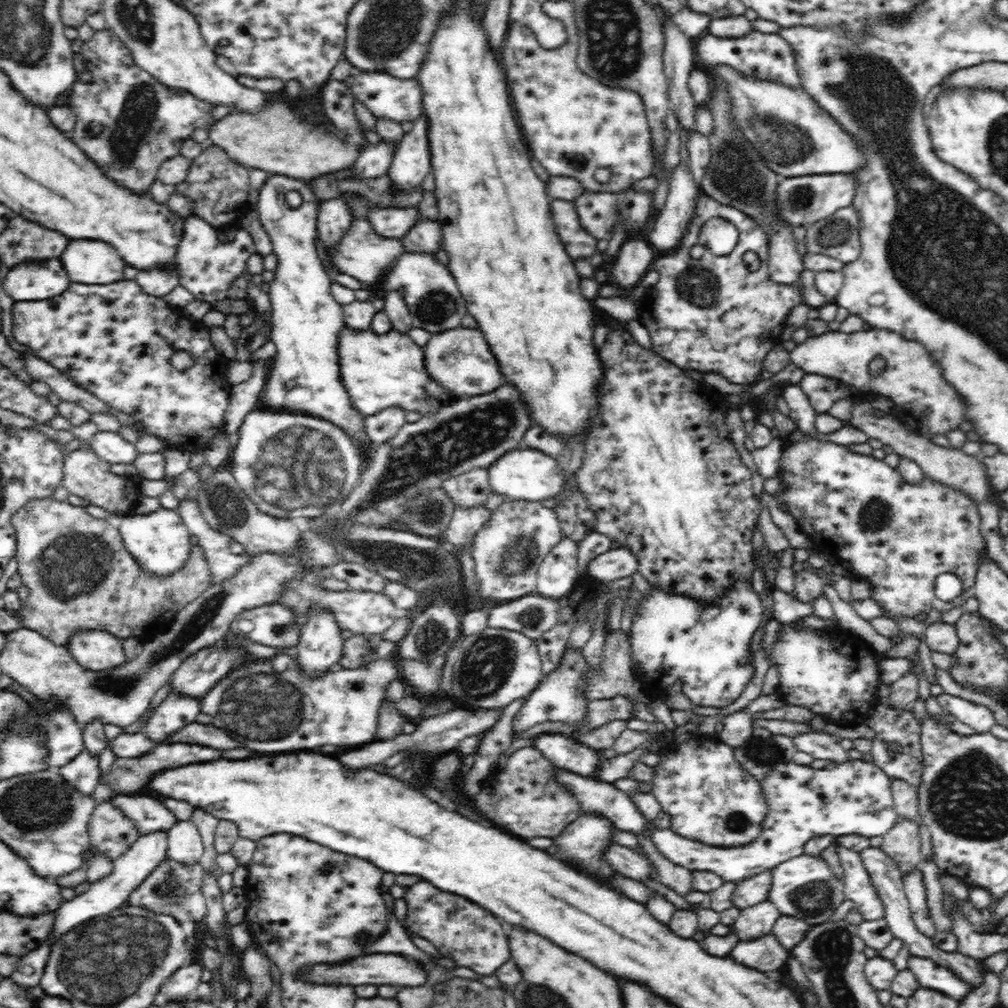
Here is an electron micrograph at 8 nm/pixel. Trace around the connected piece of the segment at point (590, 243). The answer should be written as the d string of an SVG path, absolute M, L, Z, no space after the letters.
M551 200L551 213L556 232L573 262L598 251L597 240L585 228L582 230L573 201Z

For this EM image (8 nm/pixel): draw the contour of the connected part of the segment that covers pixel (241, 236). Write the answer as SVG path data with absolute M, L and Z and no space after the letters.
M190 214L183 220L182 238L177 246L175 264L179 285L194 294L194 298L209 304L222 302L228 296L230 284L238 276L248 275L246 261L257 254L252 236L241 229L235 233L233 241L220 241L217 229L203 218Z

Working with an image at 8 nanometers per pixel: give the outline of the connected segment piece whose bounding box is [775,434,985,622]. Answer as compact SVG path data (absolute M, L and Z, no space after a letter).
M804 435L802 440L793 442L787 447L780 460L780 468L777 477L782 482L782 490L780 494L776 495L776 500L779 505L787 510L788 514L792 514L795 518L798 528L801 532L809 538L810 542L817 549L824 548L838 548L838 558L845 559L850 563L850 569L854 572L855 577L870 583L870 593L880 607L882 607L882 614L897 622L902 617L915 617L922 612L927 613L930 610L938 610L940 614L947 610L952 610L954 602L944 602L936 598L934 593L934 582L940 574L952 573L956 574L962 580L963 590L968 590L974 586L975 576L979 567L979 560L981 559L981 552L985 550L985 542L980 533L980 515L978 514L977 502L971 499L971 496L966 496L964 492L953 490L945 484L940 484L931 478L924 476L924 480L920 484L908 484L898 473L895 468L890 468L883 461L877 460L872 455L863 456L856 452L851 452L847 444L836 445L834 442L824 442L819 438L813 438L810 435Z

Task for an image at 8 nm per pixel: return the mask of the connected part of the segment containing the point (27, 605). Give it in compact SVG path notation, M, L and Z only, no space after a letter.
M40 498L30 500L12 516L17 539L17 572L22 584L29 588L29 596L22 601L18 617L24 627L40 633L57 645L66 644L73 632L106 631L121 640L136 637L143 644L158 636L182 608L196 600L211 584L210 567L205 552L198 545L191 546L190 556L182 568L170 576L148 574L129 554L115 521L96 519L68 501Z

